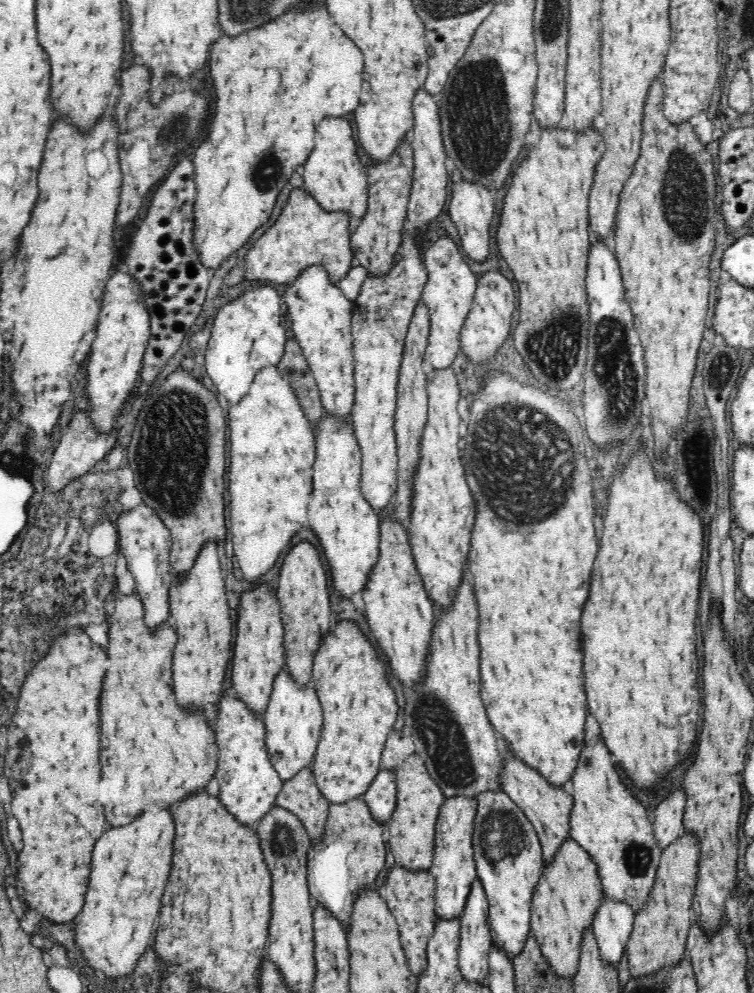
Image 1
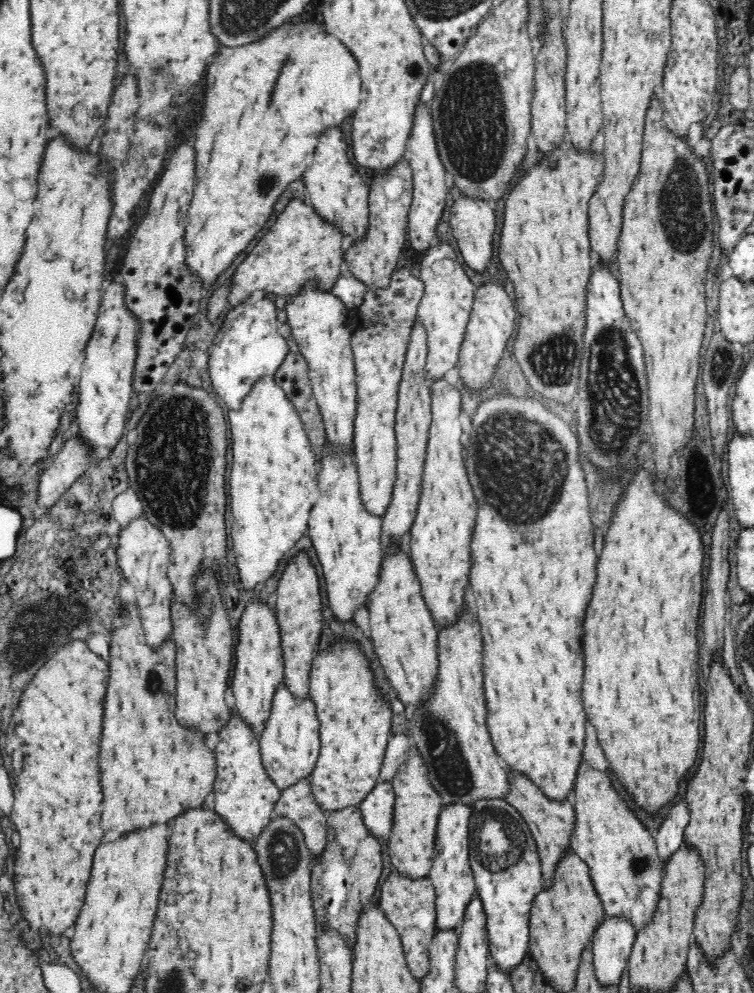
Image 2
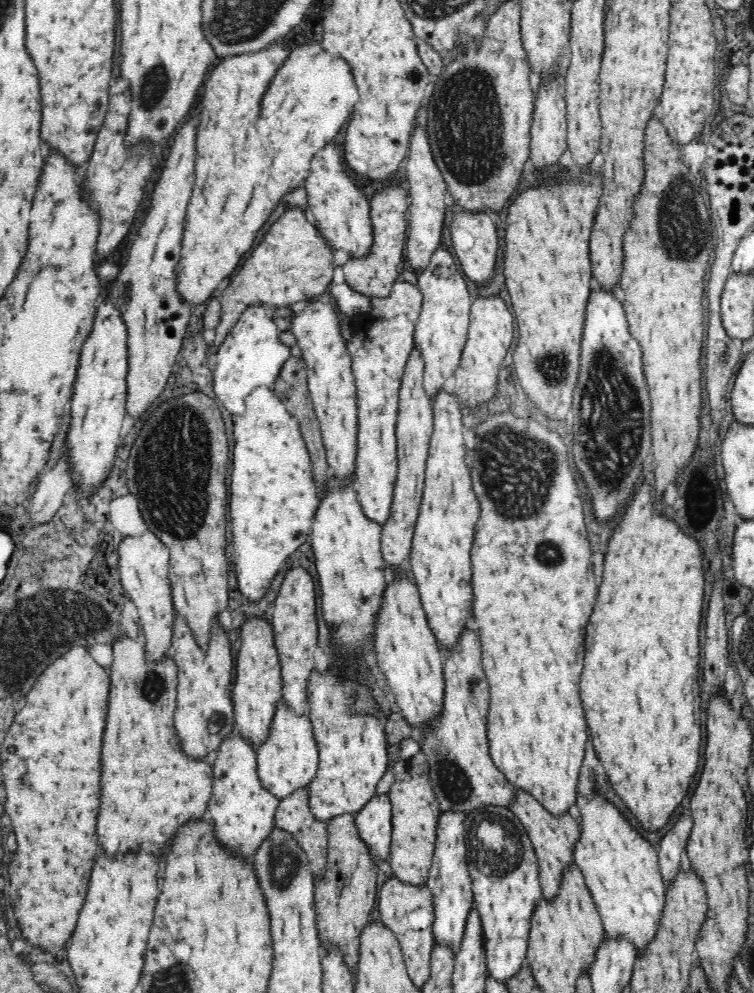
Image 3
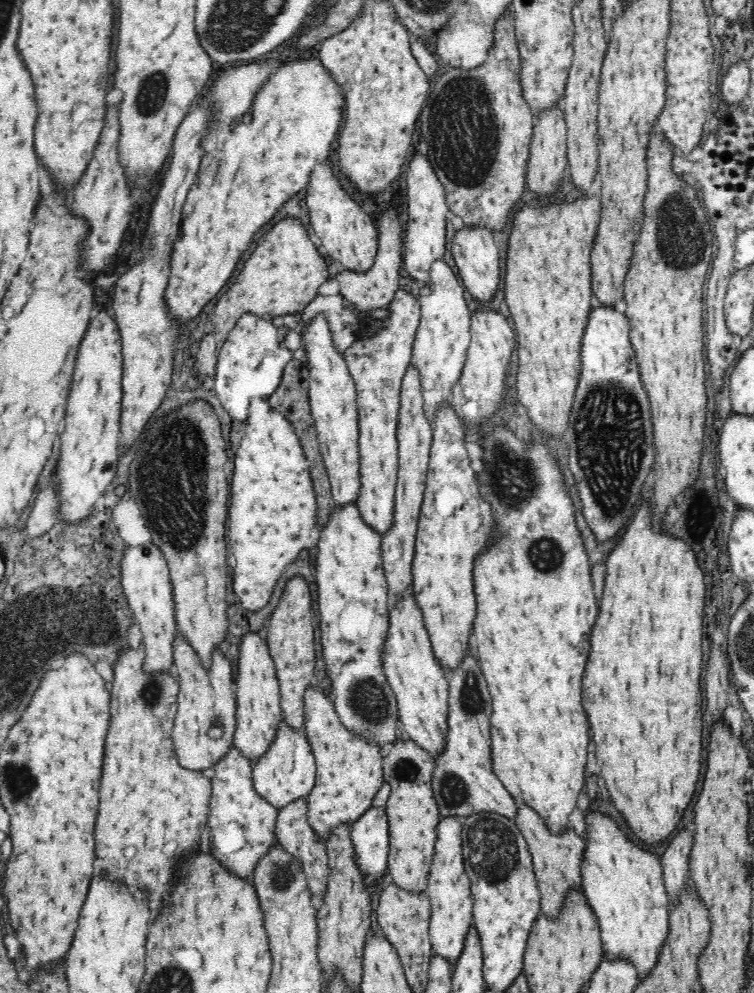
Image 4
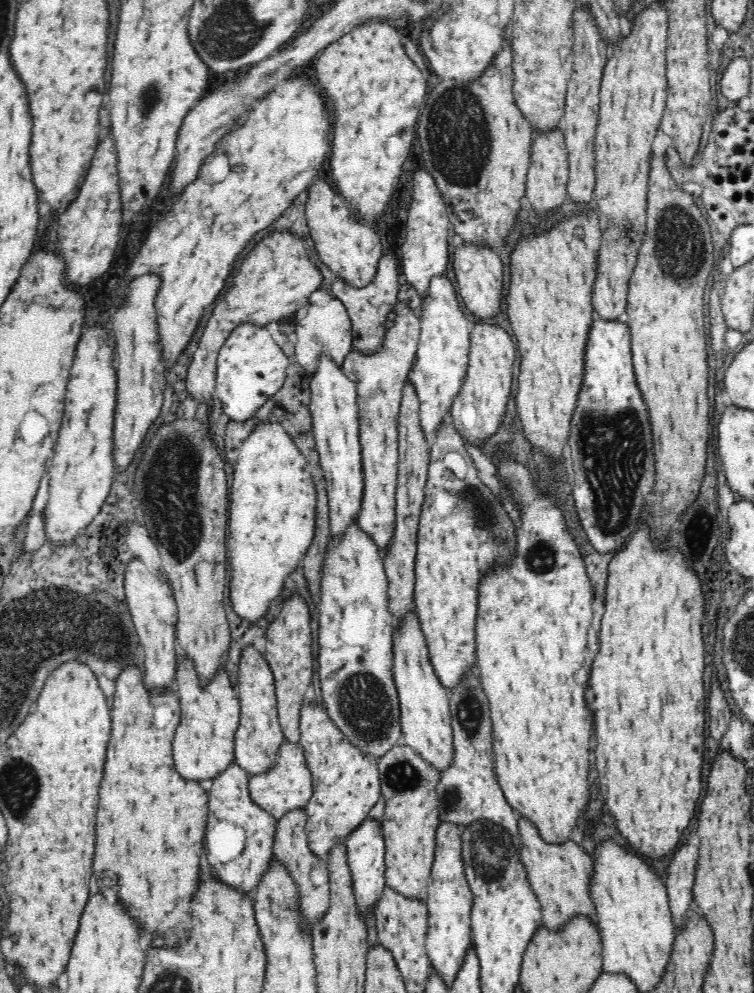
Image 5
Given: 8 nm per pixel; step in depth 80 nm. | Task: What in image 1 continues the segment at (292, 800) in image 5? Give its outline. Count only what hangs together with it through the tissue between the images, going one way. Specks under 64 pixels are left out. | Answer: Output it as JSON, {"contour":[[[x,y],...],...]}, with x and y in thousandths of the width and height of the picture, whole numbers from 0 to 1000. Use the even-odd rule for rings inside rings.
{"contour":[[[379,673],[369,678],[362,688],[359,704],[347,723],[353,736],[350,748],[358,768],[375,790],[402,773],[415,771],[428,727],[427,712],[414,689],[408,693],[399,693],[390,684],[385,684]]]}

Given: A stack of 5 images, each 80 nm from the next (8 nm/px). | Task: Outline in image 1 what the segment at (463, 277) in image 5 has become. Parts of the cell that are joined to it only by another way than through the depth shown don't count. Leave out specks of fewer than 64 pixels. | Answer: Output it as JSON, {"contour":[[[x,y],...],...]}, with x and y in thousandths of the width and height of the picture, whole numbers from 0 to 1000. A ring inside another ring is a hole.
{"contour":[[[610,180],[602,181],[599,199],[597,199],[597,220],[607,233],[613,252],[634,265],[645,263],[650,254],[650,226],[653,226],[655,211],[655,194],[637,185],[621,184]]]}

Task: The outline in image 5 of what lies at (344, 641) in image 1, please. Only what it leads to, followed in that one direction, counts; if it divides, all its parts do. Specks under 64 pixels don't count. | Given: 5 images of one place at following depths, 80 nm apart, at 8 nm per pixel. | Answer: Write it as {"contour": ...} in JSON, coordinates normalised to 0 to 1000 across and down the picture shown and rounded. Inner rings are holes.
{"contour":[[[402,707],[397,727],[397,747],[401,758],[405,759],[406,772],[414,782],[415,801],[406,812],[406,843],[408,855],[416,863],[434,866],[434,860],[446,851],[459,848],[462,841],[469,838],[489,822],[493,813],[505,805],[505,785],[500,765],[481,761],[475,754],[467,752],[464,746],[456,744],[454,737],[432,720],[432,714],[420,708]]]}

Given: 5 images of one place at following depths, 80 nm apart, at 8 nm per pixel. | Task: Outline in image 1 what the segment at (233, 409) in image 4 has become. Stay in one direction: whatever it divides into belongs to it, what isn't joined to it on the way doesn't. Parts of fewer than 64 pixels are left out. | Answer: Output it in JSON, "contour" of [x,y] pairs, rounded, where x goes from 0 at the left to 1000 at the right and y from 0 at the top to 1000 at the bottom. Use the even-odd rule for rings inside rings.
{"contour":[[[337,288],[281,318],[280,340],[272,353],[272,370],[289,395],[316,407],[329,395],[340,376],[371,365],[381,345],[379,332],[371,327],[371,305],[363,288]]]}

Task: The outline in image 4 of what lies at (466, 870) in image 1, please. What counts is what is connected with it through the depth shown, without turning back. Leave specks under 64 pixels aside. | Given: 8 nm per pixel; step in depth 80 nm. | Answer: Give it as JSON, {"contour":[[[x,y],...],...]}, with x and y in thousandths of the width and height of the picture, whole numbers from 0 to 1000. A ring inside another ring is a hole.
{"contour":[[[605,823],[588,824],[581,829],[577,857],[565,894],[570,906],[568,941],[573,961],[592,966],[597,970],[597,979],[603,977],[603,971],[613,961],[622,935],[627,931],[623,885],[614,871],[613,832],[613,826]]]}

